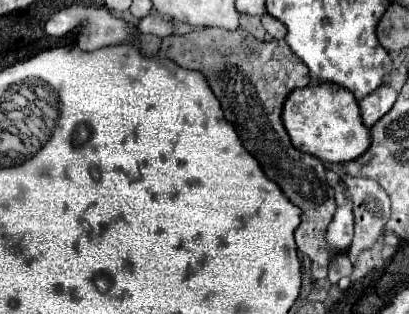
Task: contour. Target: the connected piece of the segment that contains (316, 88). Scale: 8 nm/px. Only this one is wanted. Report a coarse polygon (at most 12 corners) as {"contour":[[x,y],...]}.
{"contour":[[339,84],[291,92],[295,148],[329,164],[371,146],[355,96]]}

